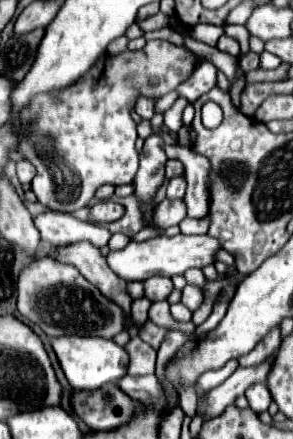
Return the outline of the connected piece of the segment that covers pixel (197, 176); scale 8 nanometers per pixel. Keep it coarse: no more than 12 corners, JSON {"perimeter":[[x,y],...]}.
{"perimeter":[[182,144],[166,154],[184,164],[184,204],[190,218],[208,214],[208,170],[204,156]]}

